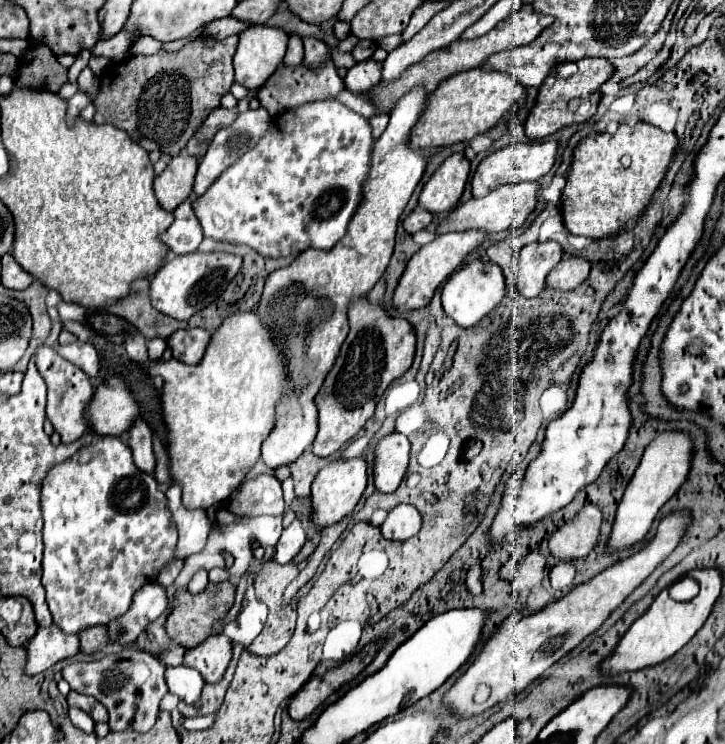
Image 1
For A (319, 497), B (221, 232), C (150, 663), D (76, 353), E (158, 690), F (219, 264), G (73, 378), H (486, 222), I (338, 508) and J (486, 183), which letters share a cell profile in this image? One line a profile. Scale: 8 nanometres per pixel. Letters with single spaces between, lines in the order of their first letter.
A I
B
C E
D
F
G
H
J

